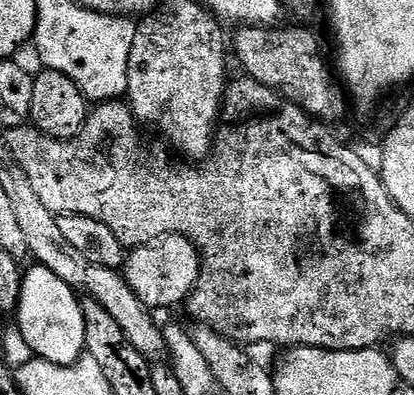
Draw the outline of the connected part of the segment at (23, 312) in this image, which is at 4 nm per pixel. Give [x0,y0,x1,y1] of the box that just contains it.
[16,264,86,366]

